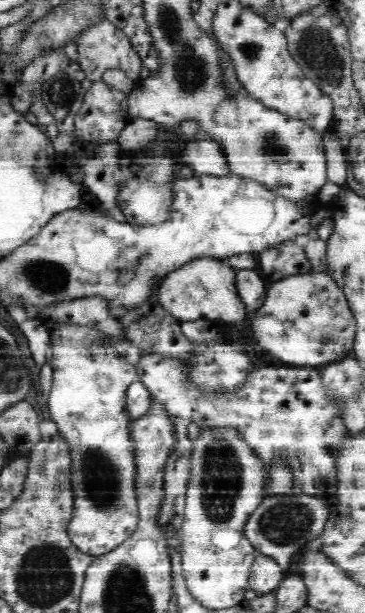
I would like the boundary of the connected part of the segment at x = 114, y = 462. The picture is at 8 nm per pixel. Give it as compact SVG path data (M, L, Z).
M51 325L51 345L54 367L53 382L46 397L50 419L58 426L59 435L70 451L70 483L73 495L69 536L79 549L93 556L112 551L124 543L136 529L139 519L141 493L138 492L138 444L134 444L134 419L129 414L127 391L138 379L135 366L128 363L116 350L96 346L94 330L76 325Z

